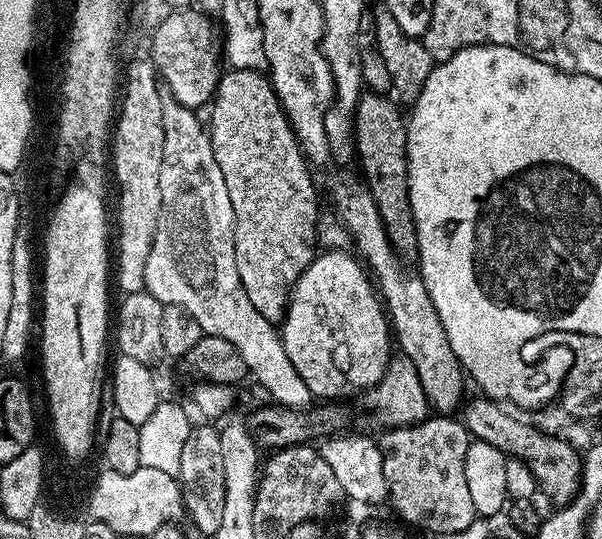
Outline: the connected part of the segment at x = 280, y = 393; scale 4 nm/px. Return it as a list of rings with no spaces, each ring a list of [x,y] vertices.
[[[165,99],[162,103],[164,142],[162,171],[158,175],[162,203],[158,211],[158,231],[154,231],[154,248],[150,251],[150,259],[146,259],[144,288],[164,306],[182,307],[194,315],[201,334],[218,336],[232,343],[242,355],[251,380],[256,380],[272,396],[269,398],[275,404],[299,410],[310,401],[308,388],[306,383],[302,383],[298,371],[294,371],[277,326],[258,315],[254,303],[250,303],[246,295],[246,287],[242,287],[242,279],[238,279],[238,263],[234,263],[234,207],[230,207],[230,194],[222,180],[222,167],[218,167],[218,159],[214,159],[212,139],[208,136],[205,122],[196,117],[199,116],[193,110],[179,105],[177,101]]]

